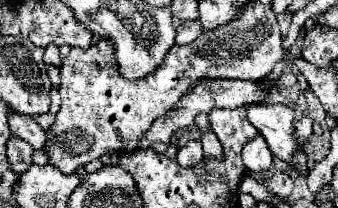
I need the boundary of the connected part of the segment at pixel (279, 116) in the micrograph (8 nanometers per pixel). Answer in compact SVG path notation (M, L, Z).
M261 104L247 108L249 122L265 138L275 158L287 162L291 168L307 174L307 156L303 146L295 140L295 112L283 104Z

